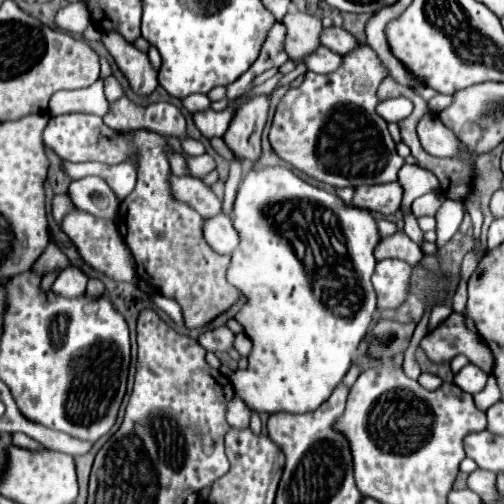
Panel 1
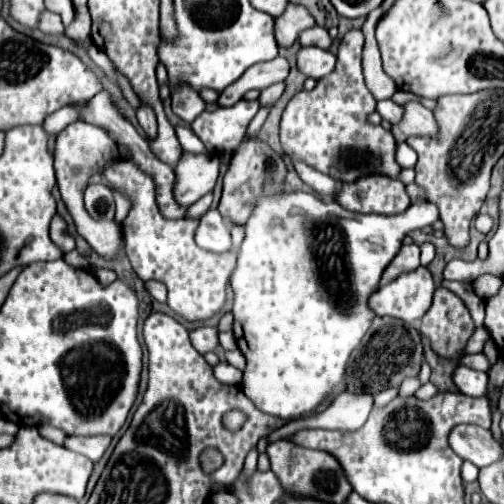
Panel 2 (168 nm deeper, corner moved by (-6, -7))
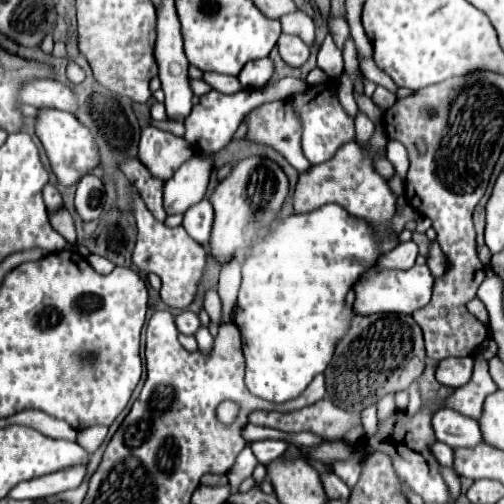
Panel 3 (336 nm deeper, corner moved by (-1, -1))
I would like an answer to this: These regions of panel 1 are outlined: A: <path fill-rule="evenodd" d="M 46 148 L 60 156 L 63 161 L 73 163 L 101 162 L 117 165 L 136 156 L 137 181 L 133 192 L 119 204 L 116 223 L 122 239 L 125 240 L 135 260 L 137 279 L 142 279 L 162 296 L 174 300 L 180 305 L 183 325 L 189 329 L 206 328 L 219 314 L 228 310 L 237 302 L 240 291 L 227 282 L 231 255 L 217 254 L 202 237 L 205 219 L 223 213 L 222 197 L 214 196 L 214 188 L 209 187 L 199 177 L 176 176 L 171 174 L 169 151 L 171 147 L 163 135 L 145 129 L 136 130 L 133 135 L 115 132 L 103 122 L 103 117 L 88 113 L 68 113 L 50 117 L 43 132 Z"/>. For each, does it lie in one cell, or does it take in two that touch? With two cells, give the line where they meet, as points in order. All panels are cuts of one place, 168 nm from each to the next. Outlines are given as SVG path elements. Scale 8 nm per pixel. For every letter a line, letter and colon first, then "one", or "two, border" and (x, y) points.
A: two, border (171, 174), (168, 177), (170, 193), (176, 199), (186, 202), (205, 218)

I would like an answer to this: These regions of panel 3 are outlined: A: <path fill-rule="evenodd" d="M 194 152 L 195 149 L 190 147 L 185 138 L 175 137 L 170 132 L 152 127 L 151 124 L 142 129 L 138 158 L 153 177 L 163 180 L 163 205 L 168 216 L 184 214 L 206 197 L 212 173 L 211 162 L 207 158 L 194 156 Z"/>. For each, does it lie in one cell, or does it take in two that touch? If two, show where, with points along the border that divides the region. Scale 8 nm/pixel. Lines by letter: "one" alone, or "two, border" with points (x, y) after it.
A: two, border (193, 156), (178, 168), (164, 182)

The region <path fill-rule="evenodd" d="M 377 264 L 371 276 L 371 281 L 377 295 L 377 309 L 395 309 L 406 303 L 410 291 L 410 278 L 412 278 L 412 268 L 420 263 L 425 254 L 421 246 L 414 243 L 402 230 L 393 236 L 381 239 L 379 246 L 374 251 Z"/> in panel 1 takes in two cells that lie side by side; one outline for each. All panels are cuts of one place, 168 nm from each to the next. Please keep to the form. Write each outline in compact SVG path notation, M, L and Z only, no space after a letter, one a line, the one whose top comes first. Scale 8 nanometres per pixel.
M402 230L396 232L393 236L381 239L379 246L374 251L377 261L384 259L399 259L408 262L412 267L420 263L425 254L421 246L414 243Z
M404 260L377 261L371 281L377 295L377 309L395 309L406 303L410 291L412 265Z

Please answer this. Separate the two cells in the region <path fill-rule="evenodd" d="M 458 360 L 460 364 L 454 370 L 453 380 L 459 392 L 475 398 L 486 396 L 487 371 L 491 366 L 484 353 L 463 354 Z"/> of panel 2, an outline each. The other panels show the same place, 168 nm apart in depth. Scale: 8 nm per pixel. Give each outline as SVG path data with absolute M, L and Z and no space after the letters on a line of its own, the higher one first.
M483 352L476 354L463 354L458 360L460 364L464 365L464 367L469 367L477 371L487 372L491 367L490 362L488 362L488 359L486 359Z
M459 364L458 368L454 370L453 380L463 395L475 398L487 395L489 379L488 373L485 371L477 371Z

